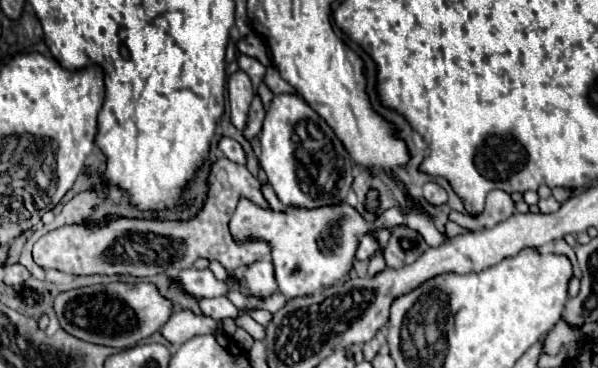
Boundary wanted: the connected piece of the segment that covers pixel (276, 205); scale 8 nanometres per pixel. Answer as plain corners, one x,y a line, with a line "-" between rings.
265,184
265,186
263,186
263,194
265,194
267,202
271,204
271,208
273,208
275,212
289,212
289,210
279,202
279,198
275,196
275,192
273,192
273,188
271,188
269,184

